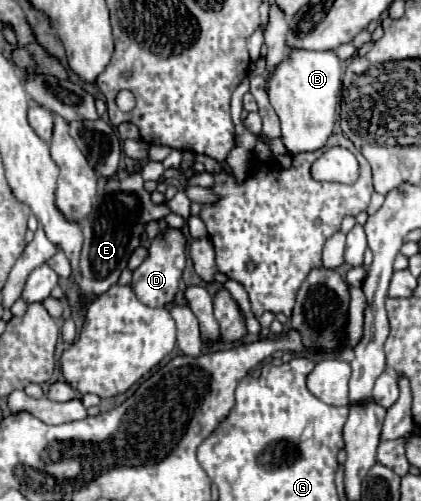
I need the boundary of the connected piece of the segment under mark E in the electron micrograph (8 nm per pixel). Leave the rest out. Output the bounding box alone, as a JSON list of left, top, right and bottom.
[79,174,169,310]

